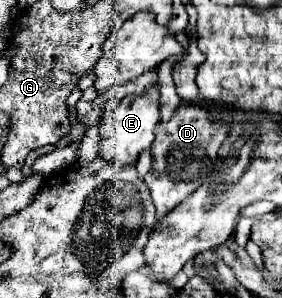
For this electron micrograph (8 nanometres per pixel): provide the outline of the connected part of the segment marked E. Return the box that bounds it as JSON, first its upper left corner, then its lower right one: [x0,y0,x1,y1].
[98,85,160,167]

